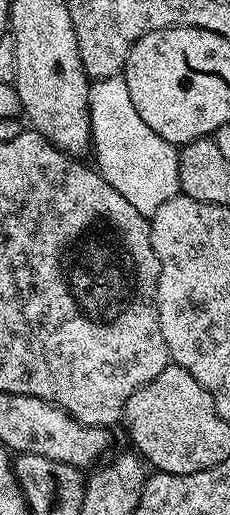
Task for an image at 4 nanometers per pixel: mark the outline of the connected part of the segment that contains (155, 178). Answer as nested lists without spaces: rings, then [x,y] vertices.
[[[122,74],[91,81],[90,140],[98,173],[136,212],[153,216],[160,204],[179,197],[182,178],[179,147],[164,140],[164,136],[156,136],[140,120],[140,112],[136,112],[136,104],[128,96],[128,84]]]

